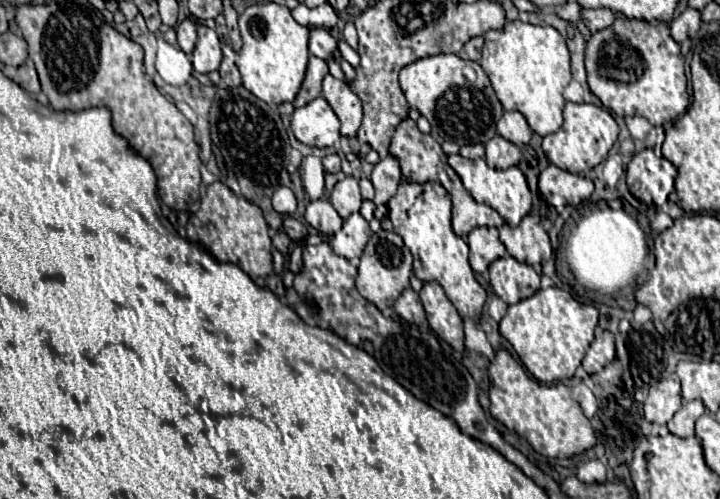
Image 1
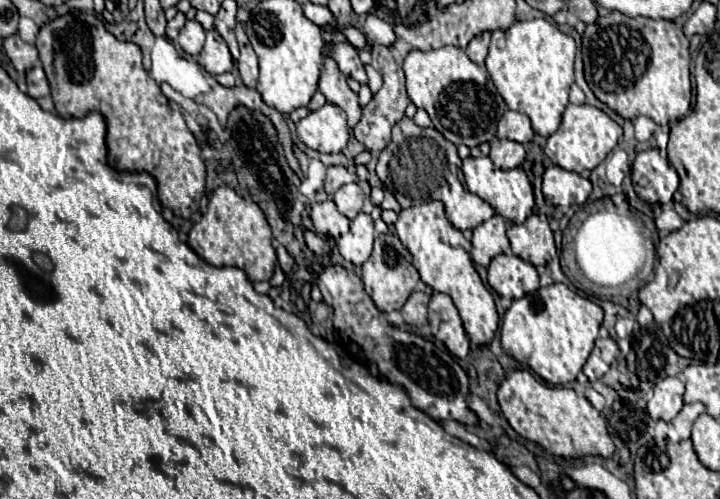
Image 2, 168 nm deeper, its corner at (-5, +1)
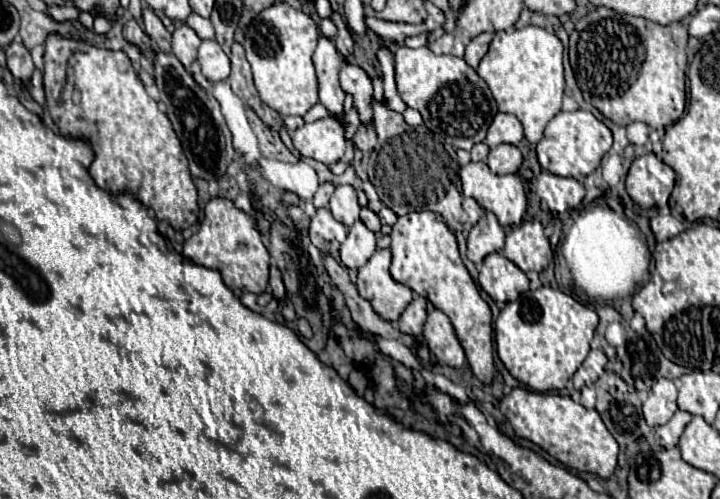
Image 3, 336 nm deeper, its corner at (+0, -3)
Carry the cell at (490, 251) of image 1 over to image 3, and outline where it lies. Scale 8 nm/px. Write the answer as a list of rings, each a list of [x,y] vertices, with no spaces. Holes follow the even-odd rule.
[[[486,212],[478,224],[468,234],[468,260],[476,264],[476,268],[482,266],[482,260],[492,254],[500,252],[504,248],[504,230],[496,216],[492,212]]]

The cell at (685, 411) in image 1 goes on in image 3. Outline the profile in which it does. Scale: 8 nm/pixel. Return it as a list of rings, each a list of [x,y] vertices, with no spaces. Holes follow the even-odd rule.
[[[678,410],[678,412],[670,418],[670,422],[666,422],[666,424],[662,424],[662,426],[656,428],[656,436],[654,436],[656,442],[658,442],[660,446],[664,446],[664,448],[674,448],[674,446],[678,444],[680,436],[682,436],[686,424],[690,422],[690,418],[692,418],[692,416],[690,416],[688,412]]]

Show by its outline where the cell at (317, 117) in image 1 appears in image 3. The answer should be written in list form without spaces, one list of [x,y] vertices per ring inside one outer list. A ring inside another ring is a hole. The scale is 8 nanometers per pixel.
[[[330,115],[324,120],[316,120],[298,128],[292,136],[292,142],[302,156],[330,166],[344,156],[344,126],[336,116]]]

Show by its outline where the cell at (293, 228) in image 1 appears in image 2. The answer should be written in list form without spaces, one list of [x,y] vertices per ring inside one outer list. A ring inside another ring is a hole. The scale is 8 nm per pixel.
[[[307,230],[307,232],[303,232],[303,236],[305,236],[305,240],[307,240],[307,246],[309,246],[317,256],[325,256],[325,254],[327,254],[327,244],[325,244],[325,240],[321,240],[315,232]]]

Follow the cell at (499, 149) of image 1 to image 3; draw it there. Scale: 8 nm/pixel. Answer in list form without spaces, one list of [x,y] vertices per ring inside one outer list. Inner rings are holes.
[[[500,144],[490,150],[486,162],[494,174],[516,174],[522,164],[522,152],[514,144]]]

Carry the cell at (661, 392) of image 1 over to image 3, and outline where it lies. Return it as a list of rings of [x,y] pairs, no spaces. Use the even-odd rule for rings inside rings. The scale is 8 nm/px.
[[[660,378],[652,386],[648,400],[644,402],[642,410],[644,410],[644,418],[646,418],[648,426],[666,424],[674,416],[674,412],[678,410],[674,382],[668,380],[668,378]]]

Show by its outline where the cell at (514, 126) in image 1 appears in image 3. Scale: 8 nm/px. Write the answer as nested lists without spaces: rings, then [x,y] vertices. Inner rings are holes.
[[[498,112],[488,128],[488,136],[486,136],[486,144],[490,148],[496,148],[498,144],[518,144],[520,140],[524,138],[524,132],[522,132],[522,124],[520,120],[514,116],[514,114],[502,114]]]

